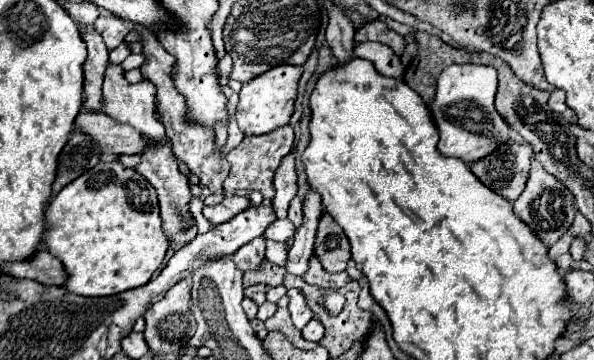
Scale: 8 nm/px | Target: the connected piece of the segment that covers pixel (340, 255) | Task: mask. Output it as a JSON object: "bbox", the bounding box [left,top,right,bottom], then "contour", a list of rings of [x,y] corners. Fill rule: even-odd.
{"bbox":[315,212,351,272],"contour":[[[323,212],[317,228],[315,238],[315,256],[319,258],[321,266],[329,272],[343,272],[351,258],[349,240],[345,232],[333,222],[333,218]]]}

